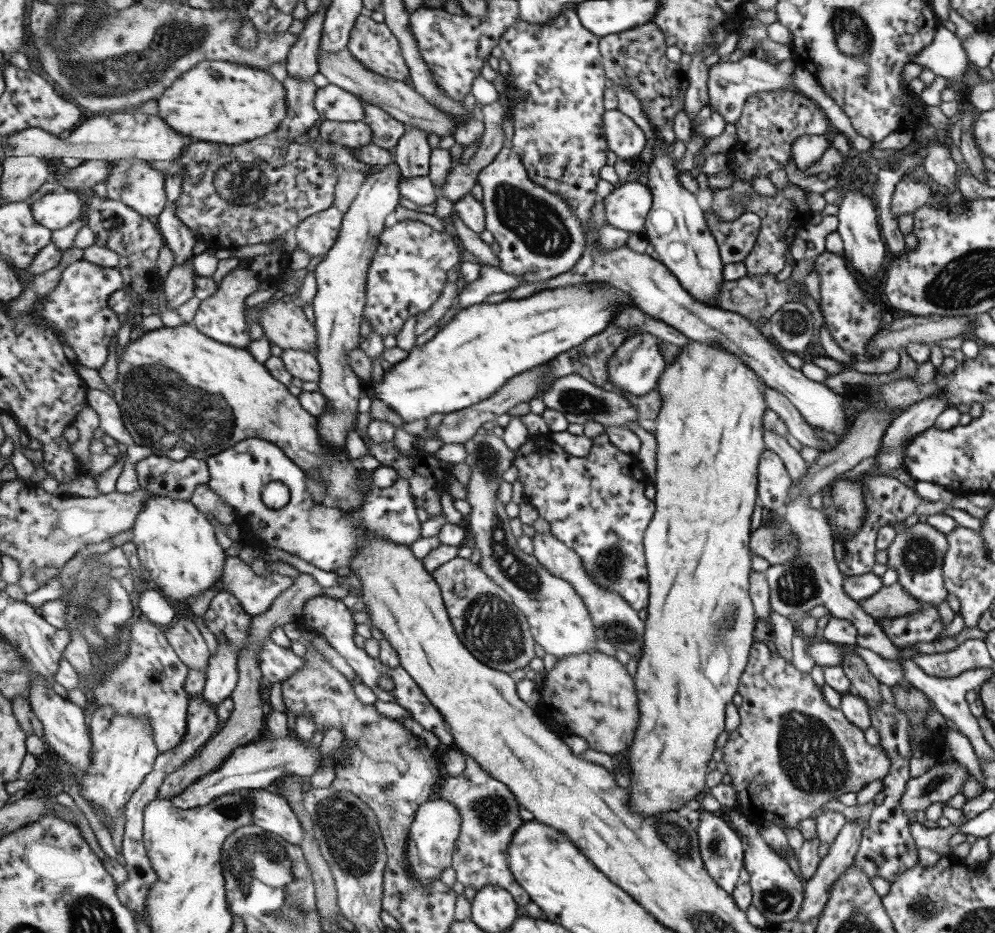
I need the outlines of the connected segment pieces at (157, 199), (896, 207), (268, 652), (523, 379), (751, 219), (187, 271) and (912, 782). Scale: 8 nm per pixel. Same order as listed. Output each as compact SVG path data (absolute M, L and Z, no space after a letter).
M127 158L123 161L113 160L114 169L107 178L107 196L133 207L139 214L158 218L169 205L166 193L166 176L149 166L149 160L142 158Z
M903 176L895 184L890 198L890 213L893 219L897 221L898 216L910 214L916 208L927 202L929 198L929 187L927 183Z
M269 638L264 642L259 658L263 688L266 690L275 682L282 683L306 667L305 656L297 656L290 647L283 648Z
M545 364L536 366L535 369L526 370L524 373L513 377L507 385L504 385L492 397L478 402L476 405L468 406L467 409L456 410L446 414L442 423L437 427L437 436L440 437L443 444L465 443L467 440L471 440L478 432L487 429L490 425L496 424L497 418L508 413L513 406L537 397L538 388L544 384L544 372L546 370L548 368Z
M709 211L704 212L705 224L714 236L722 265L742 262L754 245L760 230L760 218L752 212L741 213L732 221L718 221Z
M194 256L185 265L176 265L171 270L171 273L163 280L167 308L179 308L195 296L195 275Z
M951 761L937 762L918 777L909 777L900 796L900 807L905 814L917 814L933 804L943 803L961 793L965 780L965 767Z

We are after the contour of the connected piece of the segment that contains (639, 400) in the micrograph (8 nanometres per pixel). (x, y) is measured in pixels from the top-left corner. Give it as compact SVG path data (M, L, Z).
M608 386L610 390L618 392L637 413L638 425L650 434L654 434L655 421L660 409L661 399L657 389L649 390L642 395L634 395L625 391L619 391L617 387Z

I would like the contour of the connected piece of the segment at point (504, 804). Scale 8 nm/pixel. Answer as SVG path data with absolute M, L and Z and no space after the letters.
M469 755L469 768L461 776L446 776L440 782L436 794L439 799L454 802L460 808L464 820L452 864L458 881L476 891L484 886L501 886L513 894L519 906L529 904L531 895L517 882L508 859L508 848L514 834L525 822L519 812L522 804L513 791Z

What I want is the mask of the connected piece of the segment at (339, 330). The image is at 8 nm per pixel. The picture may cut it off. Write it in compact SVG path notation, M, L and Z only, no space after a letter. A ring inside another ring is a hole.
M396 160L385 166L379 165L374 173L366 177L351 208L344 213L344 224L338 241L333 248L329 248L314 271L316 292L311 305L317 330L316 358L321 366L321 380L317 383L319 390L330 402L328 410L318 418L324 443L337 452L347 453L347 432L355 430L359 398L364 396L361 378L349 364L348 356L351 351L361 348L359 336L368 301L366 288L369 268L373 264L379 237L386 229L385 218L395 212L399 204L401 183L401 167Z

